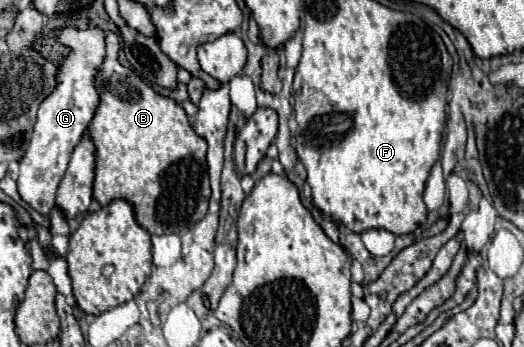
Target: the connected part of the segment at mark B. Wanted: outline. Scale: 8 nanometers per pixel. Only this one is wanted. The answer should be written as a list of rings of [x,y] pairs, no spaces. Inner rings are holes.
[[[108,34],[108,54],[96,72],[96,88],[100,94],[98,108],[86,134],[96,146],[94,168],[94,200],[108,206],[112,200],[126,200],[134,208],[136,222],[150,234],[178,234],[186,226],[204,218],[208,210],[208,172],[206,172],[206,144],[192,130],[184,110],[172,100],[156,94],[132,70],[118,62],[118,36]]]

